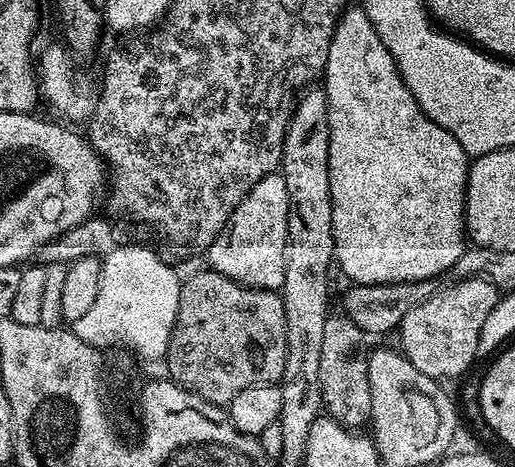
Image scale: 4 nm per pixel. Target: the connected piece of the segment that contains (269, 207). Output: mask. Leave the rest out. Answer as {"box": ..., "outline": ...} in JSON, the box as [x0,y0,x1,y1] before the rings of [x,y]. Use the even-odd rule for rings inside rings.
{"box":[207,171,287,290],"outline":[[[279,171],[263,176],[228,216],[218,238],[208,245],[207,267],[245,288],[280,290],[286,278],[287,186]]]}

